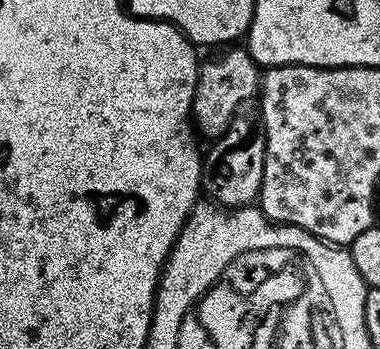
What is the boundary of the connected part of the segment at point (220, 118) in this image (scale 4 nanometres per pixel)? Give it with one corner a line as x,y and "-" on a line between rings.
230,48
221,57
215,57
200,64
197,72
196,92
193,94
191,112
192,120
201,132
209,139
217,138
232,122
237,108
245,101
258,94
260,88
260,72
257,64
250,57
248,50

